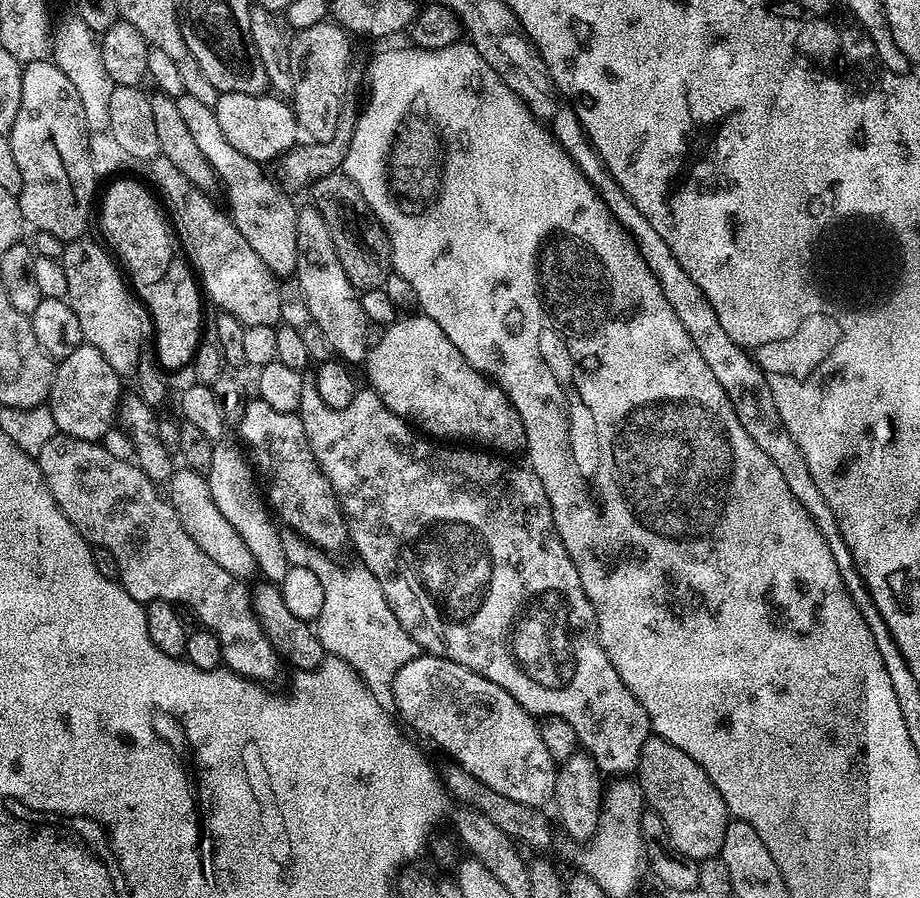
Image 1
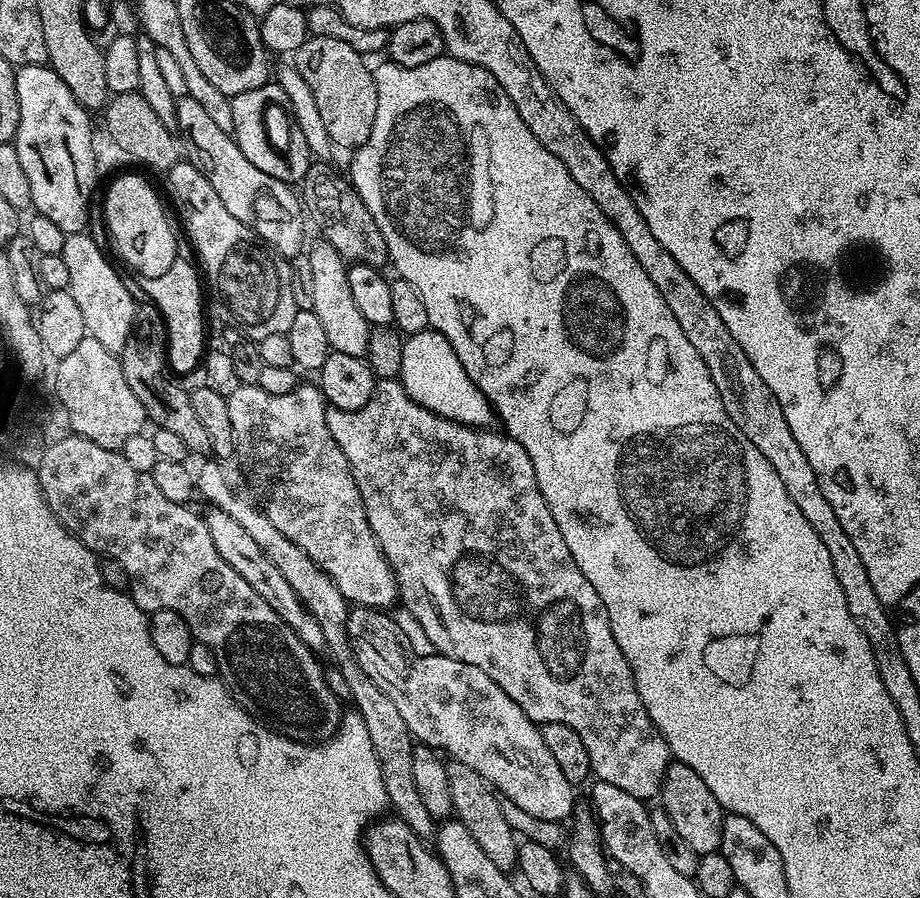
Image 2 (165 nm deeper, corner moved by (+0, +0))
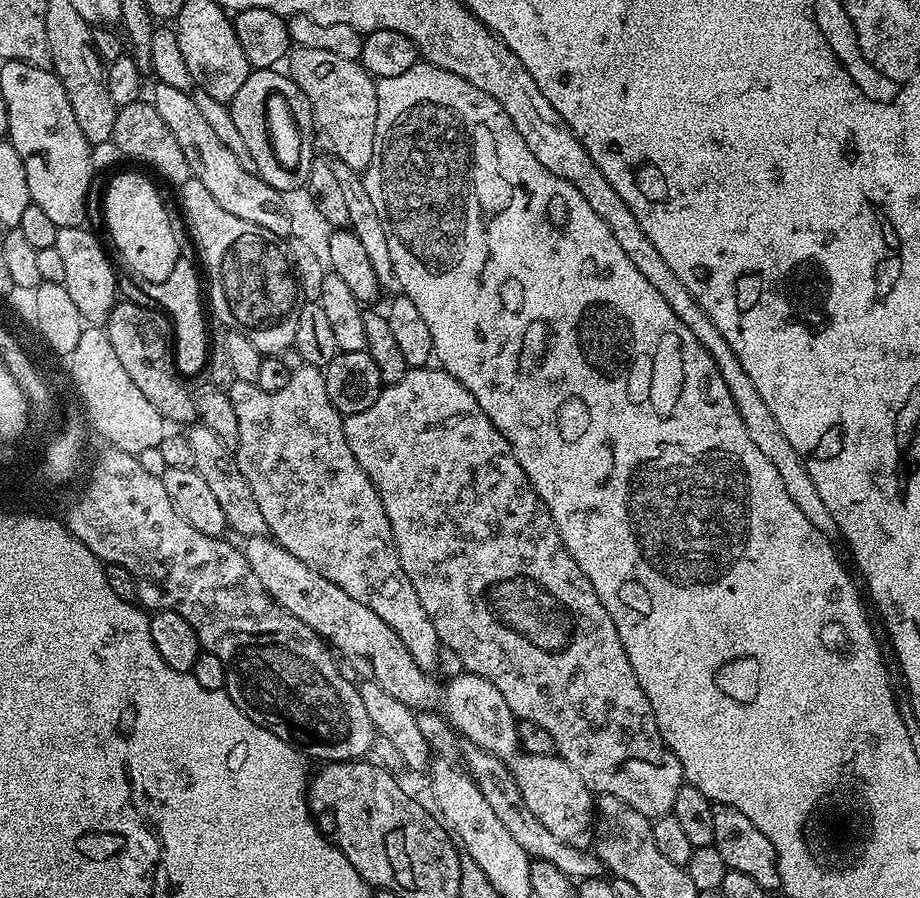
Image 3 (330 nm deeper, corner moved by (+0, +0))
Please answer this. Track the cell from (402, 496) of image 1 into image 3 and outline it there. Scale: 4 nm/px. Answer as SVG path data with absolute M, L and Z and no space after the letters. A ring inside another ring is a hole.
M439 367L408 368L401 381L381 387L374 406L366 406L366 410L344 417L344 437L346 446L350 446L350 454L358 458L358 466L366 470L370 482L382 498L386 518L390 518L390 530L396 543L398 558L402 562L402 570L406 570L410 586L414 586L426 614L430 614L430 622L434 622L434 630L441 645L458 654L464 671L486 678L486 682L494 682L494 686L502 690L502 698L506 698L506 706L510 706L513 716L534 722L534 726L542 726L542 730L547 730L550 738L554 738L560 759L574 766L578 778L586 782L593 794L614 795L622 802L634 806L639 814L648 816L651 821L659 816L669 815L674 806L674 798L678 798L678 790L686 783L682 766L668 749L658 730L654 710L650 710L650 698L646 698L646 690L638 686L634 666L630 666L630 658L626 658L626 650L618 638L618 630L614 630L610 614L606 614L606 606L598 602L594 586L590 586L582 570L578 570L578 562L570 558L570 550L566 550L558 534L558 526L554 526L554 518L550 518L550 510L536 497L532 483L526 478L518 458L514 458L514 450L506 442L506 438L502 438L490 418L482 414L482 406L478 406L474 394L470 394L470 390L462 386L462 382L458 382L449 372Z

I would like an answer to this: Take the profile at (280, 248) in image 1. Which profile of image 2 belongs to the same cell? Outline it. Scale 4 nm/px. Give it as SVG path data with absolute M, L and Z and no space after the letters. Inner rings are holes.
M188 95L177 99L176 128L182 140L184 135L184 140L192 151L191 163L203 170L204 177L210 182L210 186L214 186L226 210L230 210L230 214L234 214L238 222L248 225L269 249L275 250L281 257L291 258L300 254L305 247L304 216L306 220L301 197L297 193L295 196L289 185L283 184L278 178L270 178L270 174L265 174L263 170L258 170L258 166L252 165L246 159L246 154L238 150L232 133L221 130L206 115L206 109Z

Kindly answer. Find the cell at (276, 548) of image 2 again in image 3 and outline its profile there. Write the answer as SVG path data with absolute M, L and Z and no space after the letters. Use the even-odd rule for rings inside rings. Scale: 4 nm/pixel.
M201 424L191 425L186 435L190 447L194 450L194 469L209 483L210 490L220 503L223 514L226 515L229 529L233 533L240 534L242 538L265 535L268 532L266 520L258 507L258 502L254 499L249 483L238 470L232 450L212 430Z

